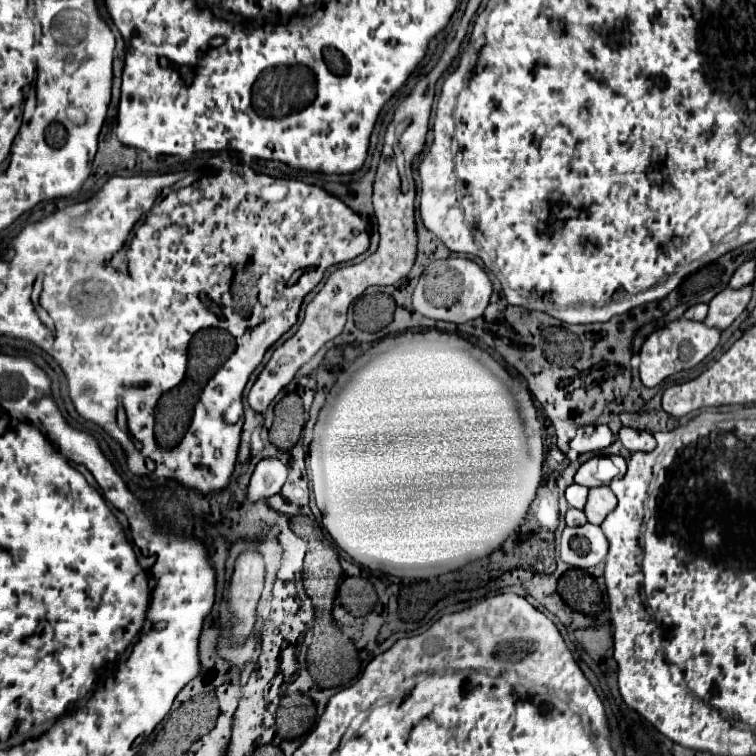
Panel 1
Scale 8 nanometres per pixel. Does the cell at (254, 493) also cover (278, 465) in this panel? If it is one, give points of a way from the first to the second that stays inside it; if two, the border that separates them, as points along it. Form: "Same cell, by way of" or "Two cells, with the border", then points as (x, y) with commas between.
Same cell, by way of (258, 477)

